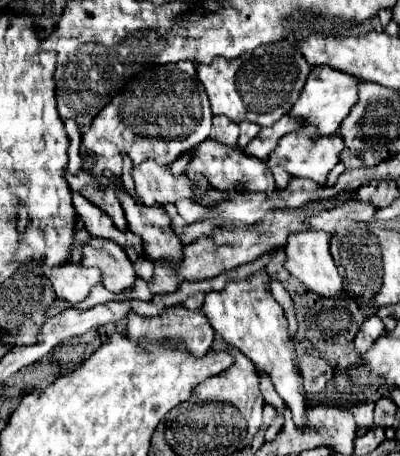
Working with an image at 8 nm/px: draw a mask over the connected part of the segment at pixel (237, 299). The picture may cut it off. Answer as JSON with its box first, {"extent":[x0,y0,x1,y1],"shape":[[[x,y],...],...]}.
{"extent":[201,269,309,429],"shape":[[[265,269],[243,281],[227,283],[227,287],[221,293],[207,293],[201,311],[207,315],[217,335],[221,335],[229,345],[237,347],[243,355],[247,355],[253,361],[259,377],[265,375],[271,379],[275,391],[287,403],[295,425],[299,429],[305,429],[309,399],[303,387],[303,377],[299,373],[295,343],[289,335],[285,313],[269,291],[269,275],[265,273]]]}

